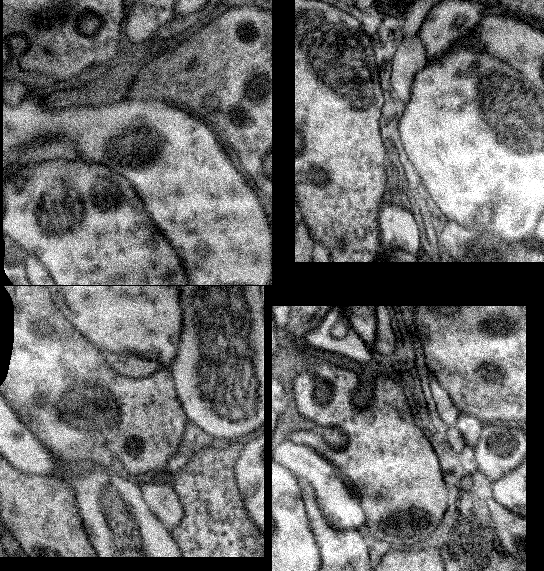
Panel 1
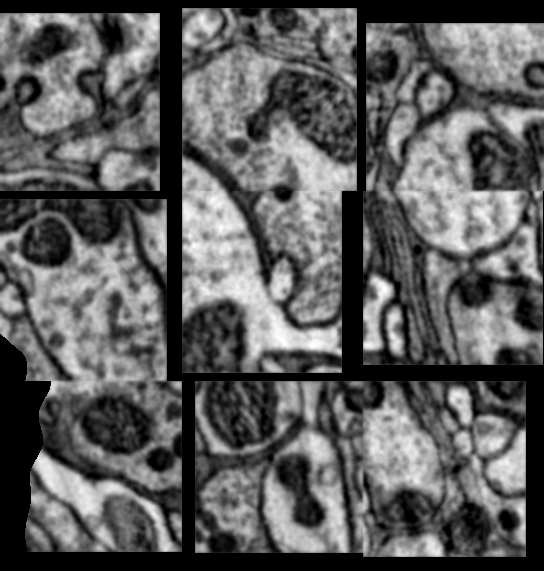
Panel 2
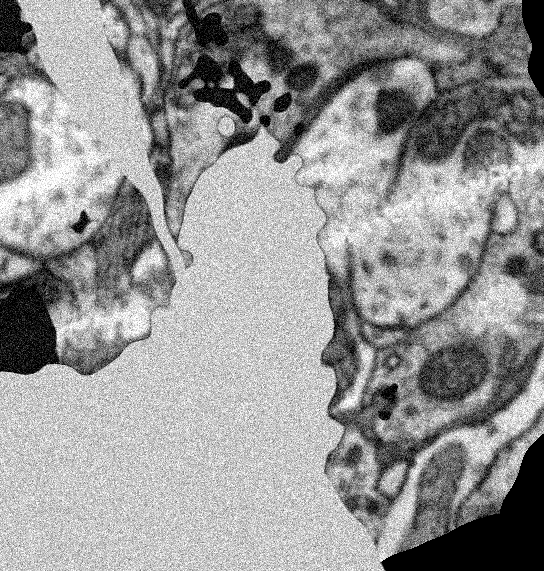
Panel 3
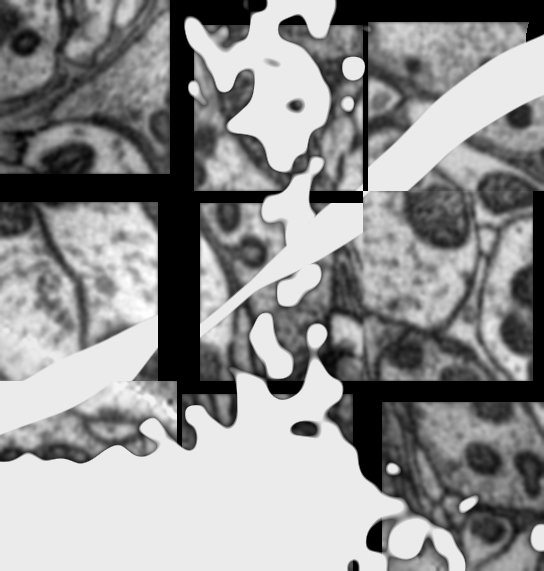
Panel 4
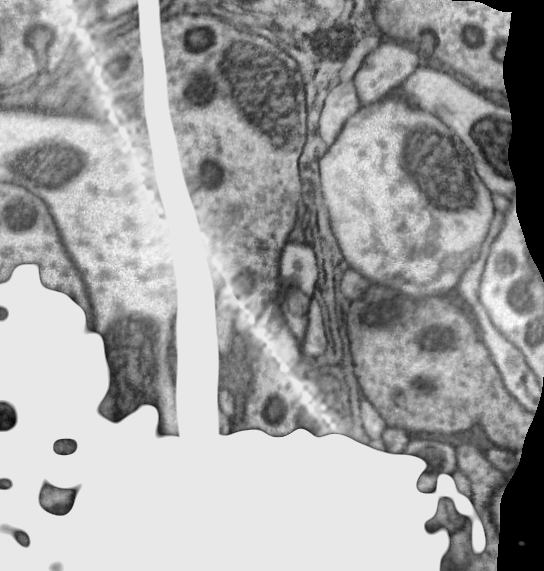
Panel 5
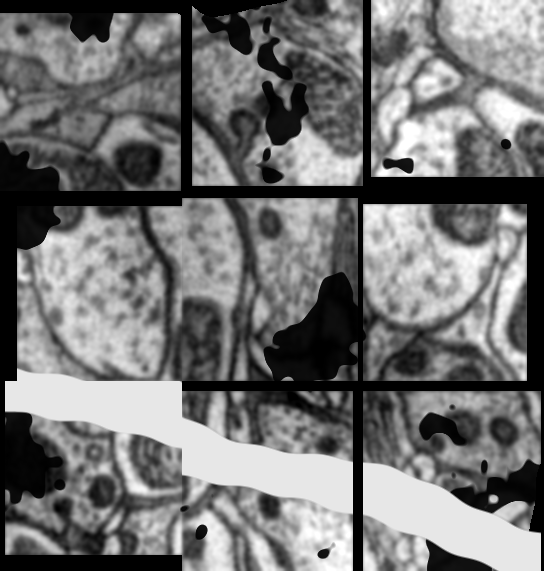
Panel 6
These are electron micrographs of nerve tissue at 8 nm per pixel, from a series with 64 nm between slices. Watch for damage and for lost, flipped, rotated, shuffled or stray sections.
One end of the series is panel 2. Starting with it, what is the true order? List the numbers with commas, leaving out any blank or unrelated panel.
2, 3, 6, 4, 1, 5

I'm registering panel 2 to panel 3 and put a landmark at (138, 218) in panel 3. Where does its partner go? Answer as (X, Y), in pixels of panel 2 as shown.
(381, 233)

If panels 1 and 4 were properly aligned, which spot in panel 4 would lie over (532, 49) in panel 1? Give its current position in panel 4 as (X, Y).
(474, 167)

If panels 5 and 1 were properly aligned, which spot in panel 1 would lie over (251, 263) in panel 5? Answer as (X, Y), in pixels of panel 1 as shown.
(345, 225)

